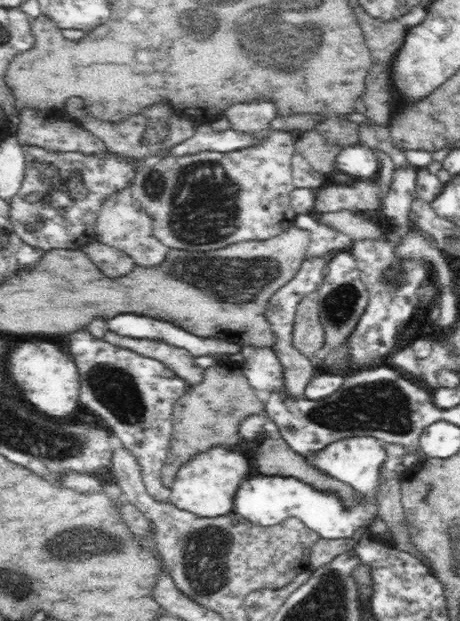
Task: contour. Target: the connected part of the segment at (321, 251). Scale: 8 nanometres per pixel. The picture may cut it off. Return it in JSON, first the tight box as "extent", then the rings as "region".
{"extent":[292,213,352,261],"region":[[[298,213],[292,225],[311,232],[311,243],[305,261],[330,258],[334,253],[351,253],[352,251],[352,241],[348,236],[340,230],[318,224],[309,214]]]}

